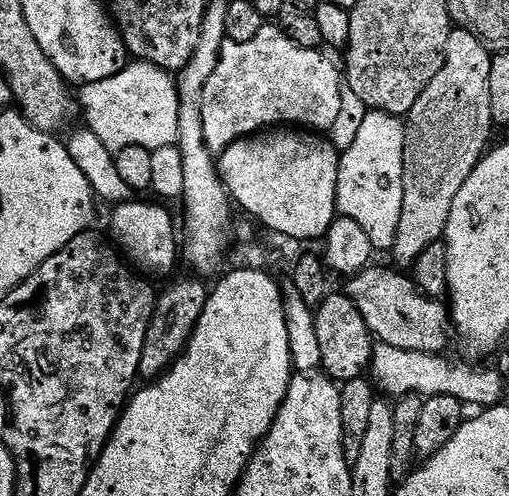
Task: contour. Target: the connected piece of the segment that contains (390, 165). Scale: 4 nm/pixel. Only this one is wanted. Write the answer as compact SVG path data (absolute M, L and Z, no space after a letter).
M346 90L342 94L340 115L334 125L328 129L328 138L341 153L338 212L352 218L352 222L356 222L363 228L364 234L368 234L375 250L393 249L396 242L396 229L400 226L400 210L404 206L405 123L399 117L389 116L386 112L368 111L366 103L355 92Z

